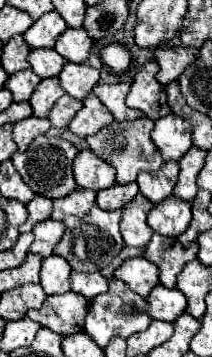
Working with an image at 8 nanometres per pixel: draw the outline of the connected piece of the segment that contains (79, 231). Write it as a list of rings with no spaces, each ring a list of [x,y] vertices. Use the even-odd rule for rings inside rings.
[[[93,206],[89,210],[89,214],[83,216],[83,218],[67,216],[63,220],[65,222],[65,234],[63,234],[61,242],[57,244],[57,248],[53,252],[63,256],[69,262],[69,266],[73,270],[77,270],[77,272],[97,272],[97,270],[103,270],[119,254],[119,250],[125,246],[123,238],[121,238],[121,232],[119,232],[119,220],[121,220],[121,210],[103,210],[103,208],[97,208],[97,206]],[[77,238],[81,238],[85,242],[85,256],[83,258],[79,258],[73,252]]]

